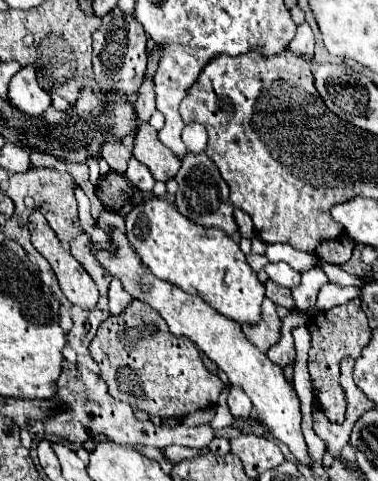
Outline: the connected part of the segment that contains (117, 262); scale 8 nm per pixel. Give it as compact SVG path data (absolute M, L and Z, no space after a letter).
M112 227L108 231L108 237L114 243L116 251L108 251L108 249L100 247L98 243L92 243L92 255L98 259L98 263L104 269L108 269L112 273L112 277L120 279L122 287L134 299L140 299L146 305L150 305L152 309L156 309L176 337L190 339L210 361L214 361L218 365L218 369L228 375L230 385L242 387L244 393L252 399L256 415L270 427L270 435L276 437L278 441L282 441L284 445L288 445L288 449L296 455L298 461L302 461L304 465L310 465L308 449L306 449L302 429L300 429L300 399L298 399L294 387L284 379L282 369L248 341L248 337L244 335L242 327L236 325L236 321L226 319L224 315L216 313L216 309L212 309L200 297L188 295L188 293L180 291L176 285L172 285L172 283L168 285L166 281L156 279L152 275L152 271L148 271L148 267L144 267L140 255L130 247L126 233Z

